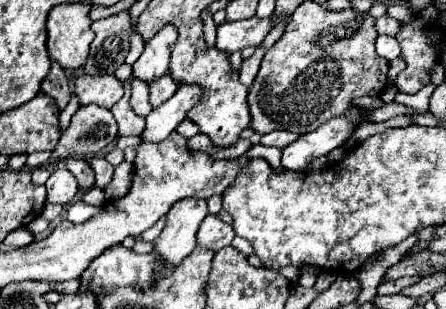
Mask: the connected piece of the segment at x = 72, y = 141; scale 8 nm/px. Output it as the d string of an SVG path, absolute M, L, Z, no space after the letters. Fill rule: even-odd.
M99 105L79 107L69 129L61 135L51 159L67 159L69 155L85 155L103 151L117 139L117 125L111 111Z

